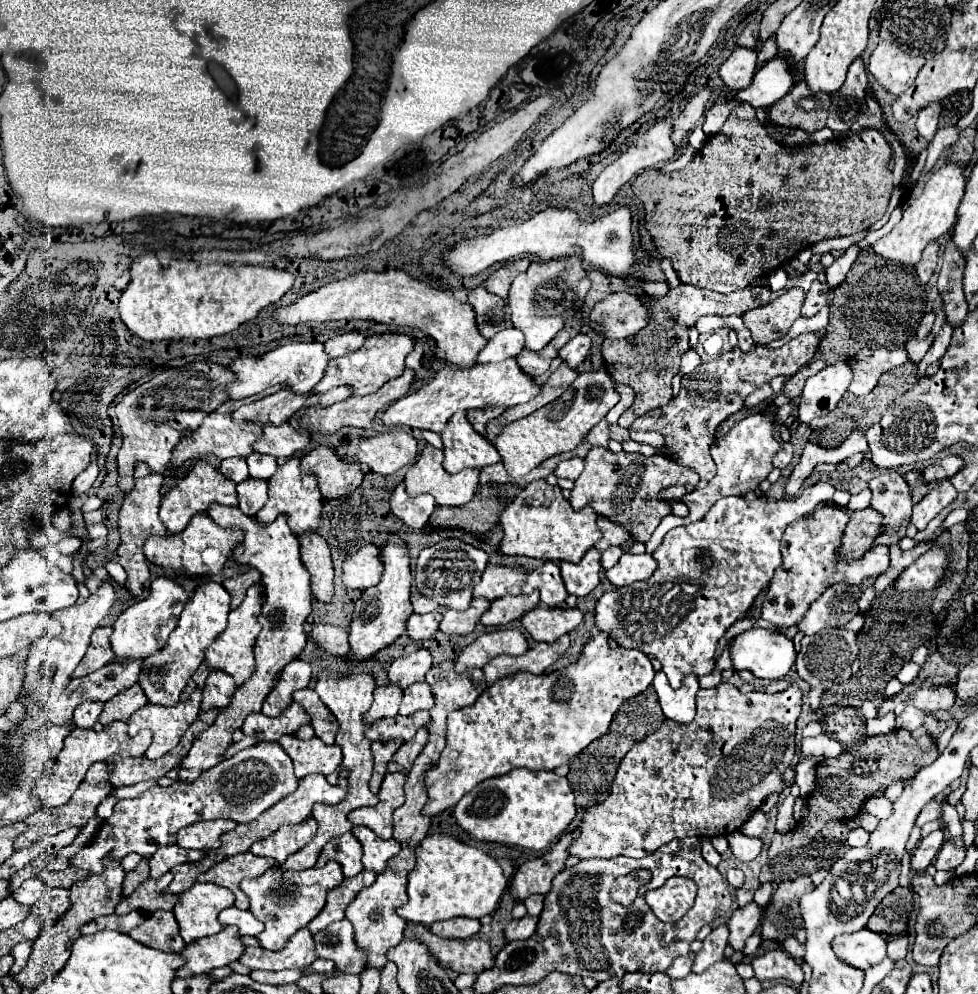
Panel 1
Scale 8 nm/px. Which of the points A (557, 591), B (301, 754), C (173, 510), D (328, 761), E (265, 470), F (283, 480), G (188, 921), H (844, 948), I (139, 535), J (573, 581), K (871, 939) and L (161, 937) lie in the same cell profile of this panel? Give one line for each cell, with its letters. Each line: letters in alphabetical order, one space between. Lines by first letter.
A
B D
C
E
F
G
H K
I
J
L

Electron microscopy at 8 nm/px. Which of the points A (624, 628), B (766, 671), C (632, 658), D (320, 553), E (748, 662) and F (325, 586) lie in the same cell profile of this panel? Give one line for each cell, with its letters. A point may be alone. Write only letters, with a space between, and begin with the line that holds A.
A
B E
C
D F

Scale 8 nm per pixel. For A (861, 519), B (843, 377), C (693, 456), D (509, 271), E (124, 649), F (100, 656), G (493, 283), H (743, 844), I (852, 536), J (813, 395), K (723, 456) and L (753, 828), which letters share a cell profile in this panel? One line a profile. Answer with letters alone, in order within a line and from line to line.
A I
B J
C
D G
E
F
H
K
L

